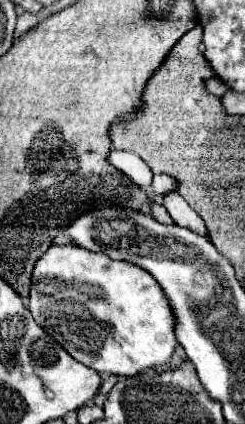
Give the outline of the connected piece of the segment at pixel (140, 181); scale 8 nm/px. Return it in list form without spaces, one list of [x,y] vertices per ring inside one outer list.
[[[114,150],[108,156],[110,164],[116,166],[120,172],[124,172],[134,184],[138,184],[140,188],[148,188],[152,182],[152,170],[146,166],[146,162],[132,154],[132,152],[124,152],[124,150]]]

